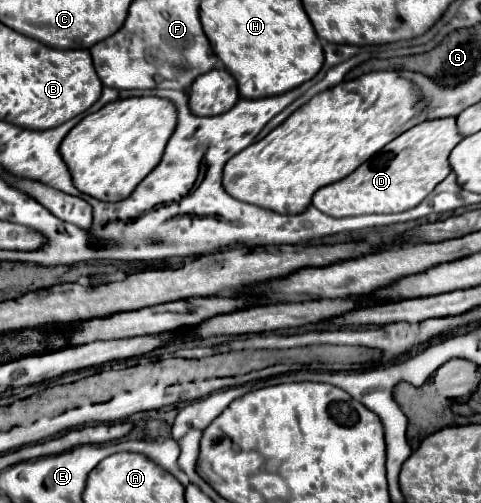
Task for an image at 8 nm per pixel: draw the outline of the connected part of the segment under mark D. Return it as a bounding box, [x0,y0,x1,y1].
[313,118,463,218]

